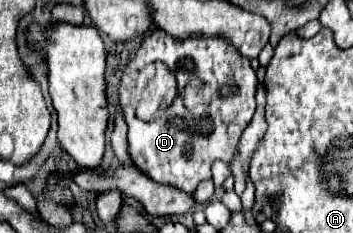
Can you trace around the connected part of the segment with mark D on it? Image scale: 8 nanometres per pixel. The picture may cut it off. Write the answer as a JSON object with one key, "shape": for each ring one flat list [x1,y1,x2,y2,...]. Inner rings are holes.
{"shape":[[155,30,151,36,143,40,133,60,123,70,121,78,121,108,125,114,125,122,129,126,127,140,129,140,129,154,135,166,147,174,157,184,169,184,175,188,183,188,185,192,195,192,195,188,211,178,211,164,215,160,233,162,239,154,239,140,253,120,257,110,255,104,255,86,257,74,251,68,249,60,239,56,231,44,221,38,187,38,179,40,163,30],[163,62,177,78,181,86,181,74,197,74,211,92,211,110,209,116,203,120,193,120,183,116,181,112,181,98,177,98,169,108,167,116,159,116,157,120,143,122,137,118,133,108,135,86,139,72,151,64]]}

